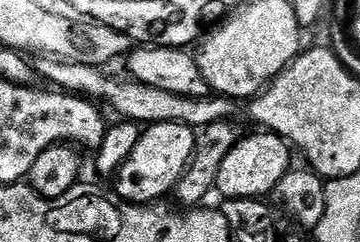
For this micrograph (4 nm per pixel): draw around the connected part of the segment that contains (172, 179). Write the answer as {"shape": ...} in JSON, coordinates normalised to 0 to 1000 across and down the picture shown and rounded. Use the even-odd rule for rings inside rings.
{"shape":[[[419,508],[403,529],[389,566],[389,583],[378,583],[378,616],[367,616],[367,632],[356,649],[356,665],[344,665],[344,682],[328,707],[322,727],[322,802],[344,831],[378,839],[386,847],[436,843],[436,822],[450,822],[461,802],[481,793],[494,769],[500,731],[511,731],[511,715],[522,698],[522,682],[539,645],[539,607],[550,591],[550,558],[542,529],[511,517],[508,508]]]}

